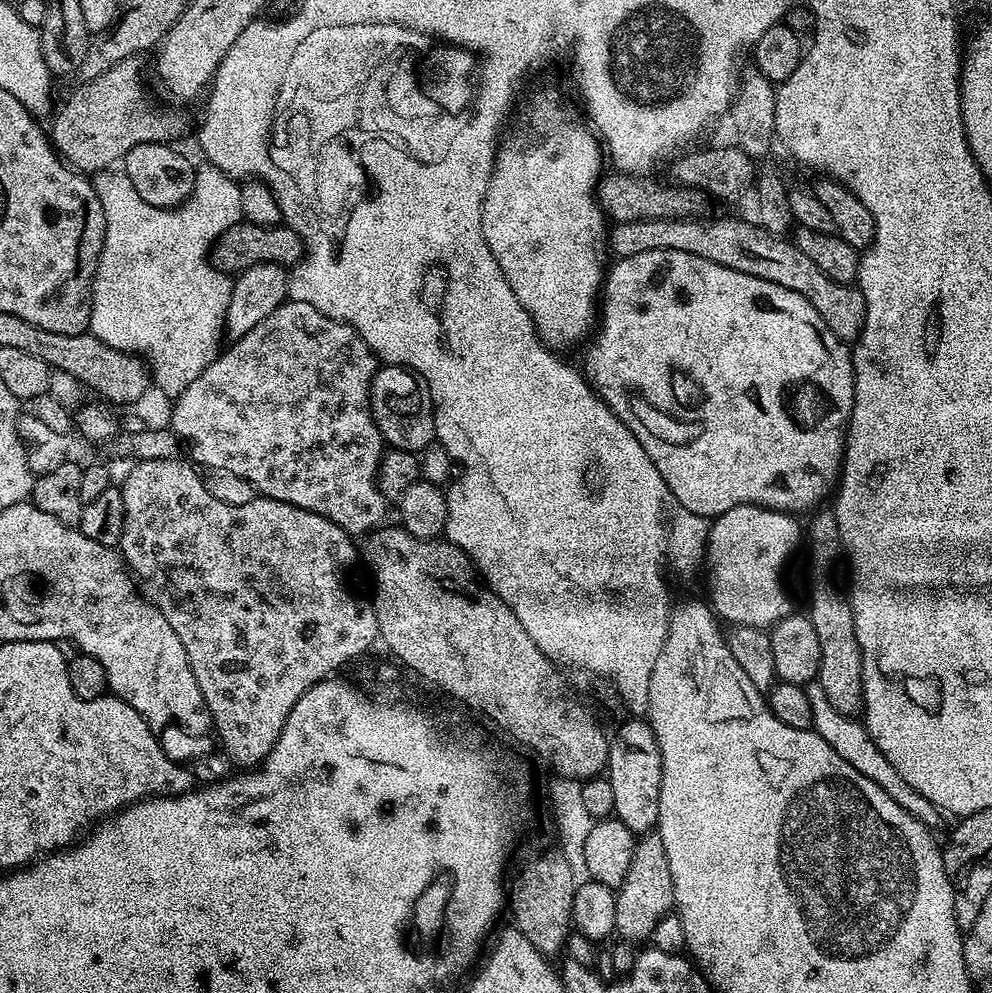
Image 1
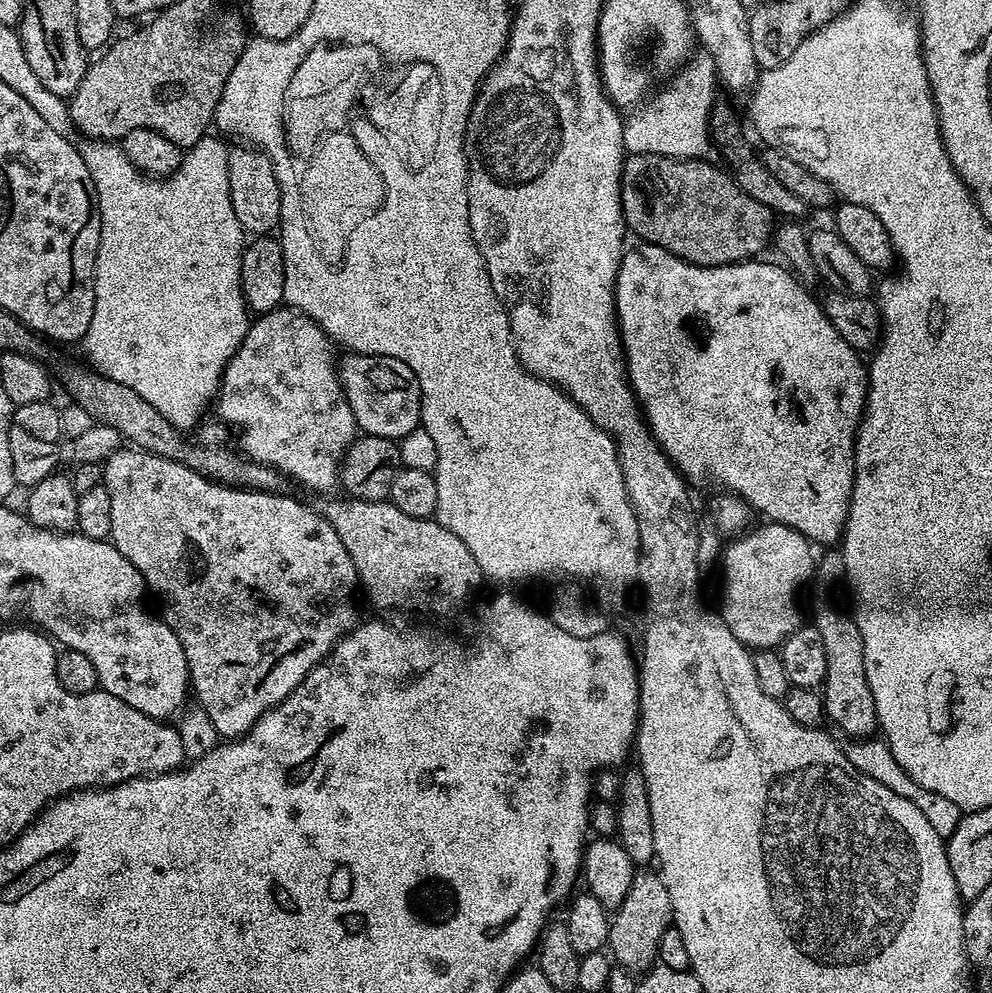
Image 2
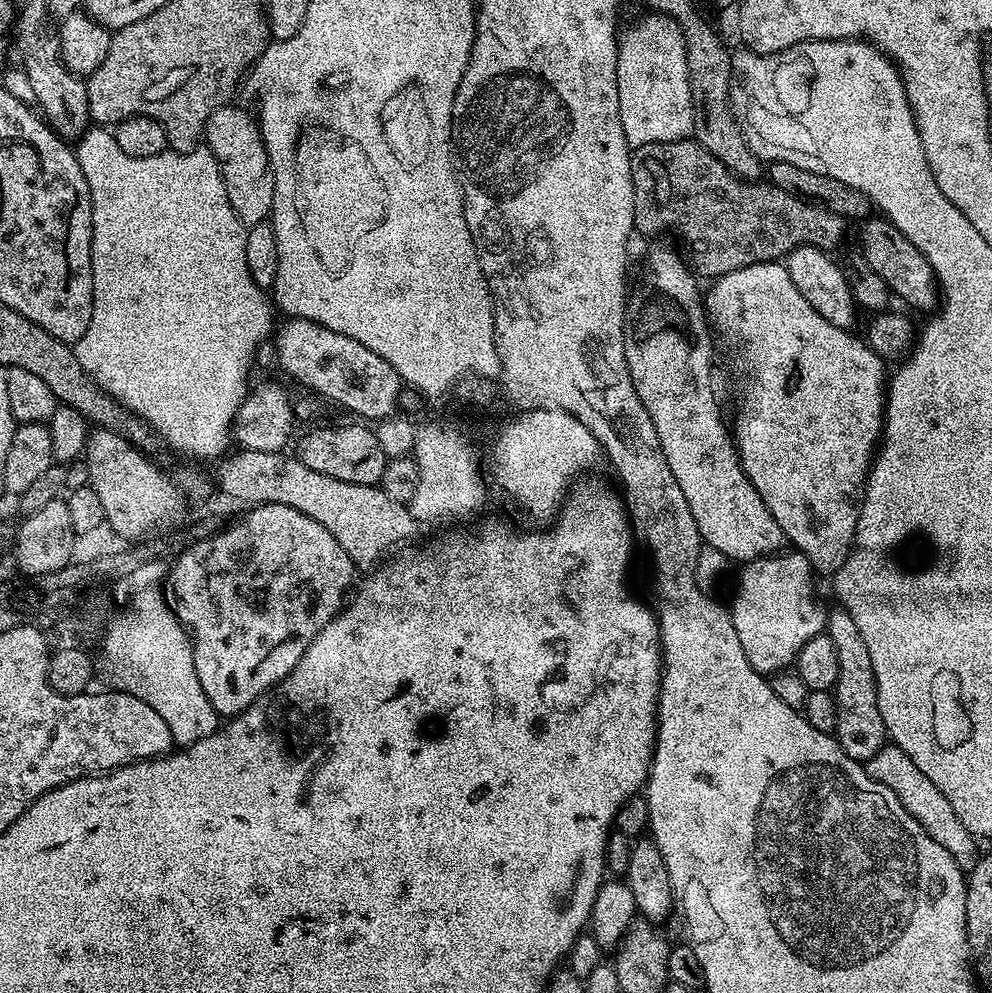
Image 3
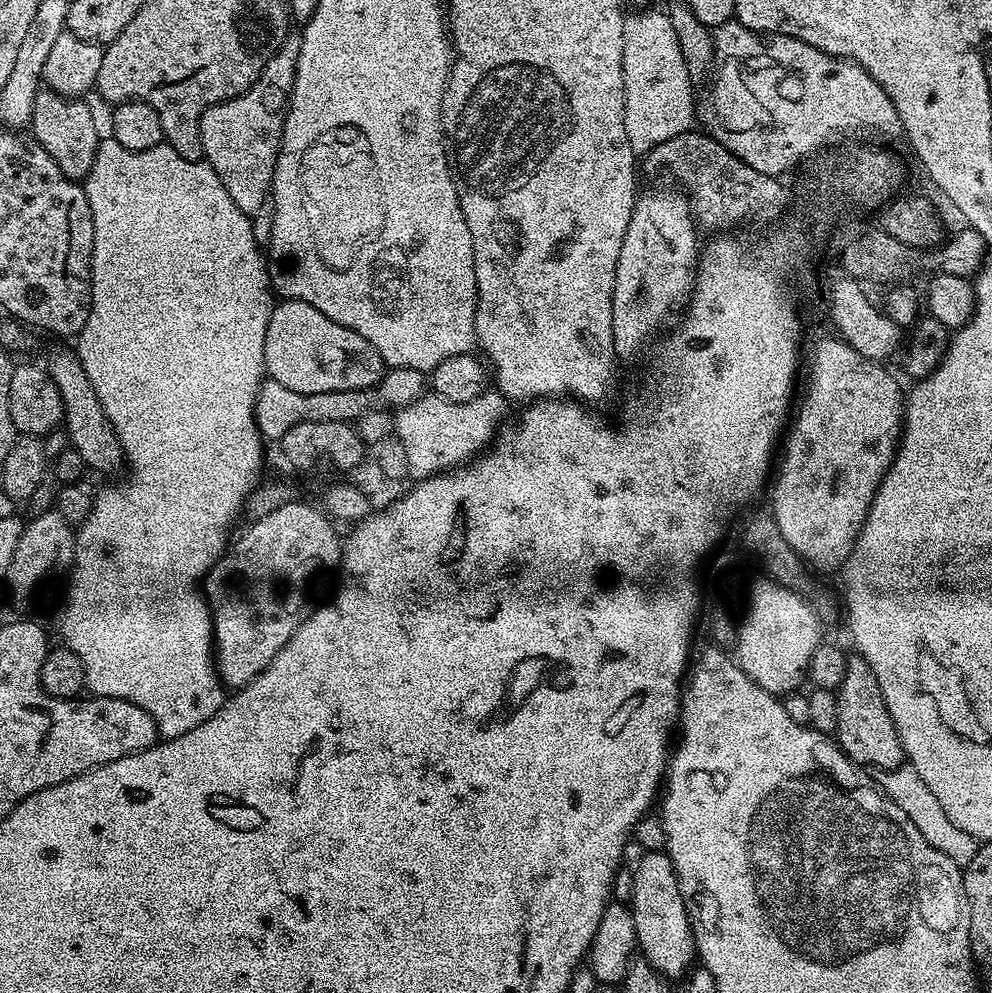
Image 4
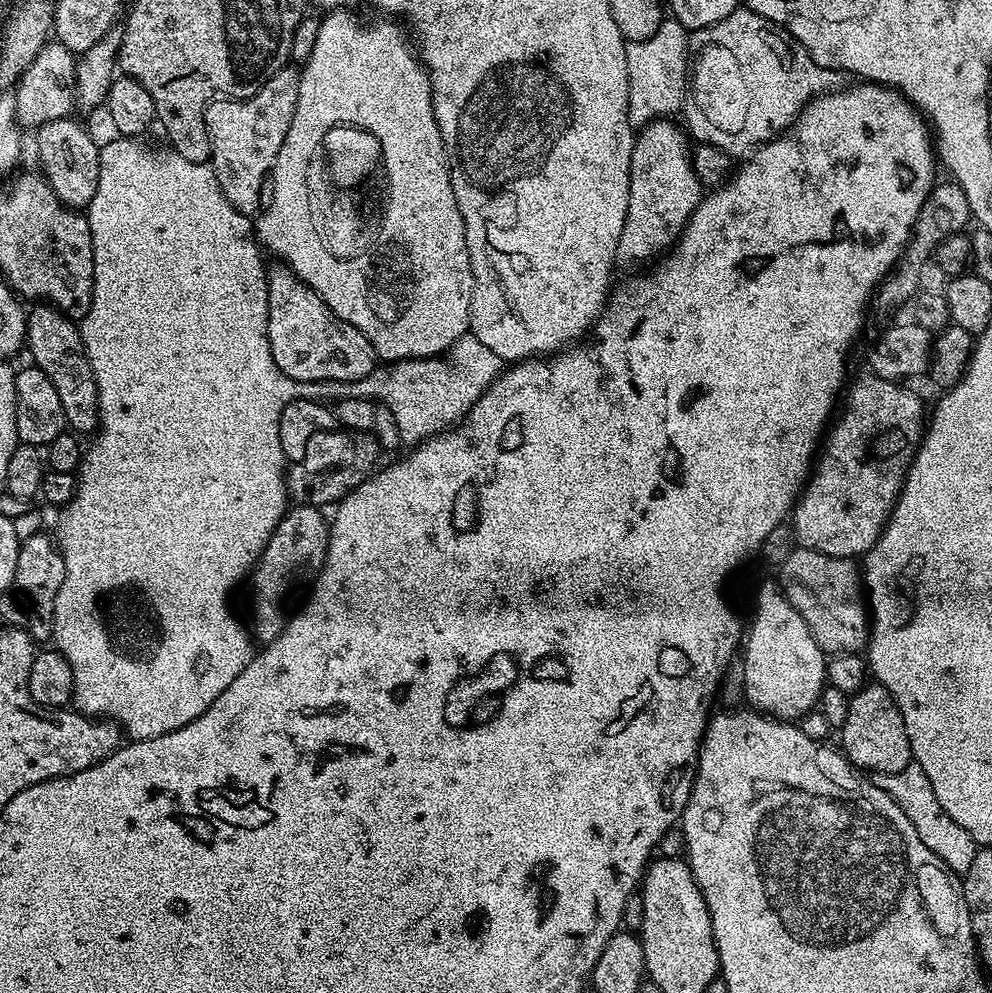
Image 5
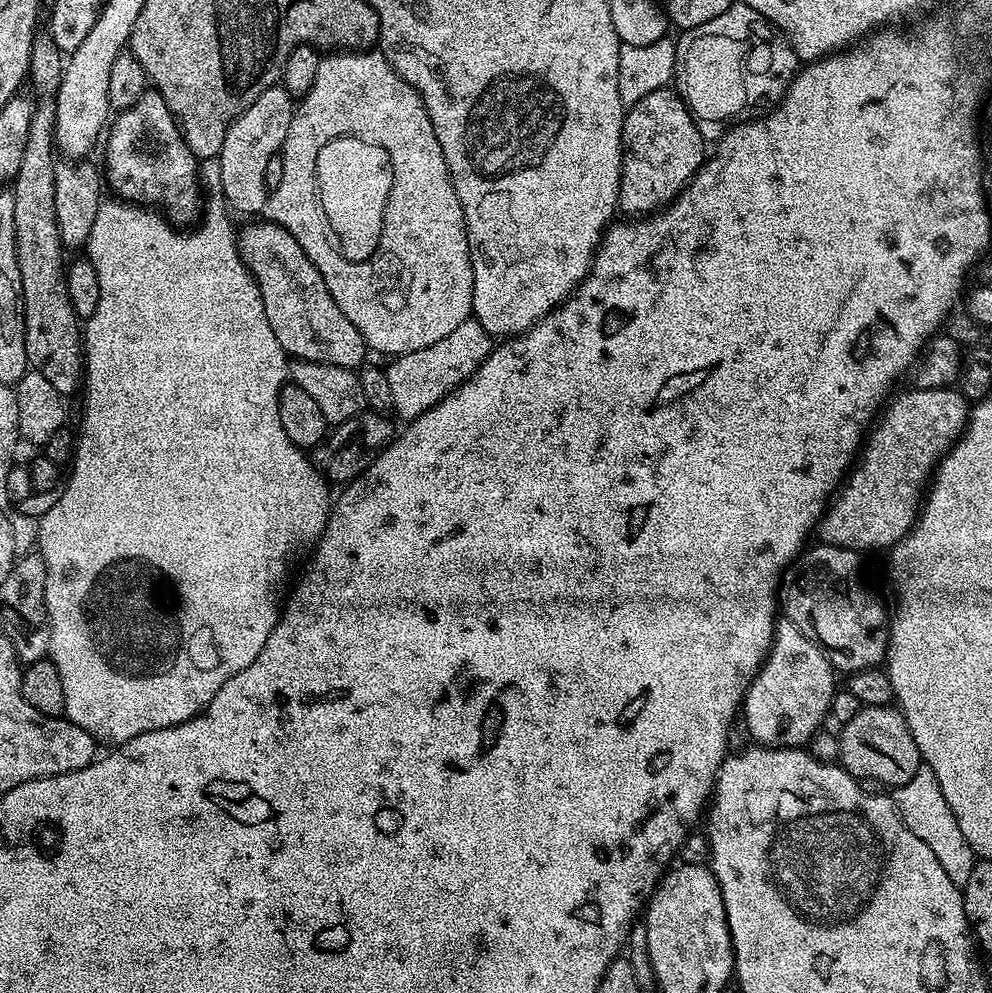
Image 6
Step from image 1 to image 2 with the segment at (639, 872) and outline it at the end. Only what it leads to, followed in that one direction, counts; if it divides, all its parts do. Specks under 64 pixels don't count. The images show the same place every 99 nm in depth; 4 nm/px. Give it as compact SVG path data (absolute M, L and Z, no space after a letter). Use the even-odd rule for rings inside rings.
M633 875L632 885L622 902L610 916L607 947L619 967L633 974L643 974L658 960L658 942L672 924L672 903L663 879L659 875Z

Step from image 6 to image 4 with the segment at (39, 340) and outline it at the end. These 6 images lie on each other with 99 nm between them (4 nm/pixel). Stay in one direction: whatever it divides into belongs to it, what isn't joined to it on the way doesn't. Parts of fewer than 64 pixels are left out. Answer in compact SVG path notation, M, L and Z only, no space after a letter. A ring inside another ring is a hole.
M71 347L56 348L48 356L46 369L61 395L64 417L62 428L68 431L67 443L78 454L82 454L85 465L96 472L121 471L125 463L124 451L120 445L118 434L106 418L106 410L102 410L102 402L98 402L98 394L94 394L94 386L90 386L90 378L86 378L86 370L82 370L82 362Z

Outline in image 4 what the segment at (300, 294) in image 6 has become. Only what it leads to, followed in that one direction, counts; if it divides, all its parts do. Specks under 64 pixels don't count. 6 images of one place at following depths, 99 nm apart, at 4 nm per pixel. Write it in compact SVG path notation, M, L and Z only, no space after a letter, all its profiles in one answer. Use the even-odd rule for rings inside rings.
M281 299L270 314L270 322L266 326L266 342L264 343L264 370L267 379L286 386L298 394L322 394L323 391L352 391L363 388L375 388L383 378L386 365L383 358L362 338L362 334L354 334L346 326L338 326L338 322L330 322L322 310L314 310L310 302Z

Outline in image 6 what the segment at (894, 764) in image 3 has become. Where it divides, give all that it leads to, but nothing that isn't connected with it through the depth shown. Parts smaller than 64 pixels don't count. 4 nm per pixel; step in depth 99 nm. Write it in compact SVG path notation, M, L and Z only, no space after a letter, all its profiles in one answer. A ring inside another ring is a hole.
M921 766L914 774L914 778L910 778L910 782L891 789L890 795L910 834L922 838L922 842L926 842L926 846L934 850L934 858L942 862L942 870L950 874L950 882L961 886L965 884L972 873L974 853L970 842L966 842L966 837L958 827L958 818L954 818L954 810L950 810L950 802L946 802L946 797L942 794L942 786L938 786L938 778L934 770Z

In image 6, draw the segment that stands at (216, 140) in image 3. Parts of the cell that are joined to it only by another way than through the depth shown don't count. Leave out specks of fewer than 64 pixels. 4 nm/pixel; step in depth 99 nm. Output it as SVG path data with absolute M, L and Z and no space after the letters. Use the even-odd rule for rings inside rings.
M277 86L266 89L242 115L229 124L218 157L220 162L218 188L227 207L233 213L263 213L269 194L265 179L266 162L270 162L270 158L284 147L293 111L293 96L282 86Z

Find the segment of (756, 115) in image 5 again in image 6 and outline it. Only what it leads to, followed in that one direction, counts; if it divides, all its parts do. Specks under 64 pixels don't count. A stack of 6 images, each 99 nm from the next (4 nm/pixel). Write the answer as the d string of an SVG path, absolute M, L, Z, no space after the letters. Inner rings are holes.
M734 2L725 12L718 14L718 18L710 18L710 22L702 22L702 26L689 28L679 33L680 40L675 41L676 46L676 75L674 84L677 89L682 90L682 99L688 105L690 114L698 126L698 130L704 135L705 141L716 142L728 131L729 128L744 123L746 120L755 120L767 113L773 106L779 104L780 97L784 95L793 76L798 71L798 57L791 44L780 35L777 29L773 28L763 16L759 16L747 2Z

